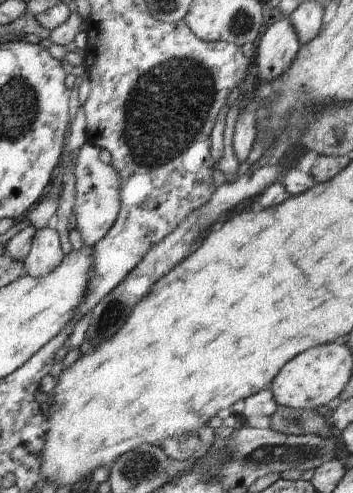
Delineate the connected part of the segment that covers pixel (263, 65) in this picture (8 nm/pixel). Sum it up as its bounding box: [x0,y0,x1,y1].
[255,18,301,85]

